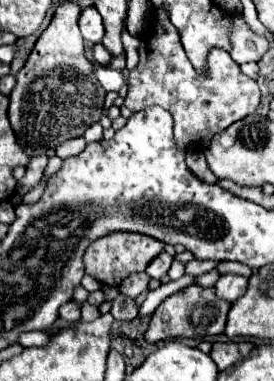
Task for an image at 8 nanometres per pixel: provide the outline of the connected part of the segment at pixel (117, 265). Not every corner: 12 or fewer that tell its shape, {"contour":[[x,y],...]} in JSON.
{"contour":[[127,232],[97,238],[85,272],[119,286],[163,252],[163,242]]}

